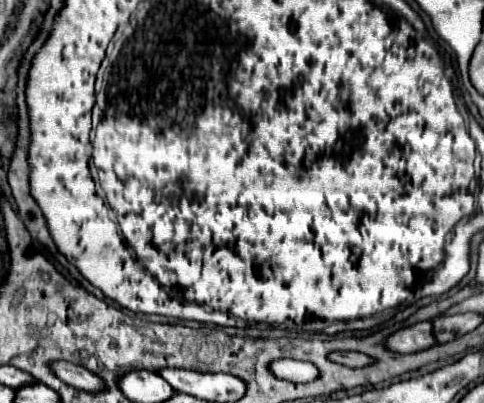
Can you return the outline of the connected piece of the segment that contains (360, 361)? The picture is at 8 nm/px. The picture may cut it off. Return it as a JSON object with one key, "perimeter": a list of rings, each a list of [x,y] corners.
{"perimeter":[[[334,352],[334,354],[330,354],[330,360],[344,364],[344,366],[350,366],[350,368],[364,368],[366,364],[370,364],[370,356],[358,354],[358,352],[344,352],[344,354]]]}

